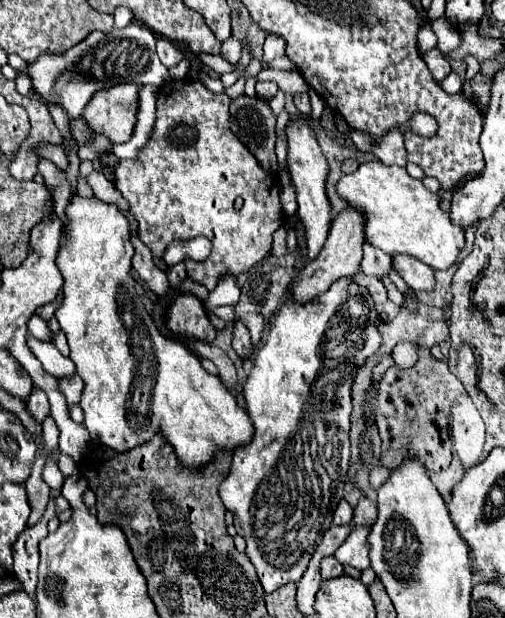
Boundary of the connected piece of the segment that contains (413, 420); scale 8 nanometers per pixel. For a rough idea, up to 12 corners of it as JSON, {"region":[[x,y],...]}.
{"region":[[419,349],[379,383],[379,465],[451,463],[449,413],[465,395]]}

